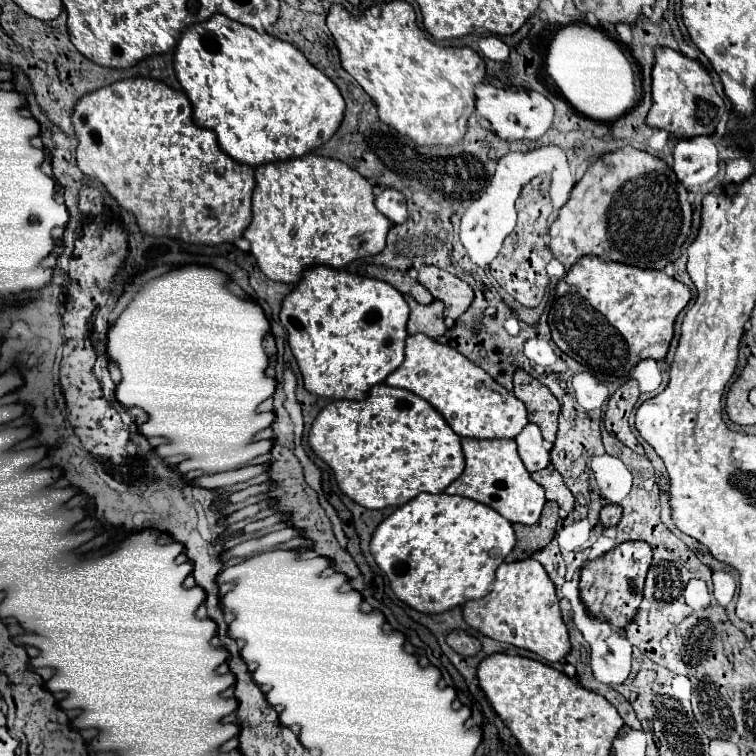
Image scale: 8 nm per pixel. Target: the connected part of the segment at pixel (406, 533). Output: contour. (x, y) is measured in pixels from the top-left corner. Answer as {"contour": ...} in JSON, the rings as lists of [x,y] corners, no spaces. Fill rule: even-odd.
{"contour":[[[422,492],[378,524],[370,552],[400,600],[420,612],[434,614],[488,594],[496,568],[514,542],[512,524],[490,506],[464,496]]]}

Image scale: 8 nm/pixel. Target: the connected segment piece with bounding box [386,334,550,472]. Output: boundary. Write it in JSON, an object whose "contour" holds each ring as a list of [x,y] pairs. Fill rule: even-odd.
{"contour":[[[426,334],[408,336],[406,338],[406,358],[398,366],[398,370],[394,370],[386,378],[386,384],[412,390],[416,396],[428,400],[446,418],[446,422],[458,436],[516,438],[518,454],[528,472],[542,470],[550,462],[548,446],[538,426],[528,424],[526,406],[518,398],[514,398],[514,394],[508,392],[504,386],[494,382],[494,378],[486,370],[470,362],[464,354],[460,354],[456,348],[448,344],[440,344],[438,340],[432,340]]]}

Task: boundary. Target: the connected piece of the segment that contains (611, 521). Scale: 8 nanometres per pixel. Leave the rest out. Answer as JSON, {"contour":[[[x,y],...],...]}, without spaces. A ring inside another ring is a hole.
{"contour":[[[618,504],[604,506],[604,508],[600,510],[600,524],[602,524],[602,526],[606,526],[606,528],[616,526],[616,524],[618,524],[618,520],[620,520],[620,516],[622,516],[622,508],[620,508]]]}

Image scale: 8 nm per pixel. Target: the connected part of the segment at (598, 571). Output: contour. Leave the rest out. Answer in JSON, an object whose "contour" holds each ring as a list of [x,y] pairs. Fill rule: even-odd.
{"contour":[[[630,540],[614,546],[604,556],[590,560],[580,572],[580,598],[586,610],[616,628],[626,628],[640,610],[644,578],[652,564],[652,548],[648,542]]]}

